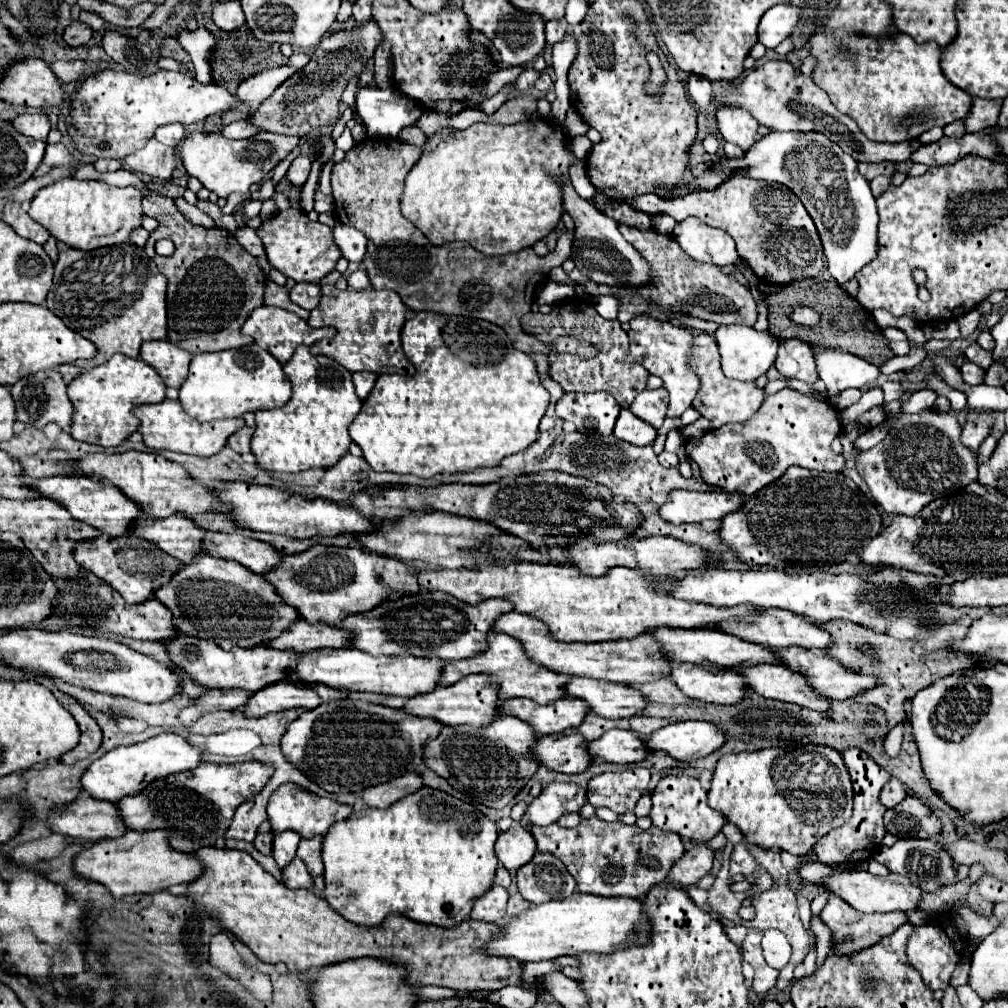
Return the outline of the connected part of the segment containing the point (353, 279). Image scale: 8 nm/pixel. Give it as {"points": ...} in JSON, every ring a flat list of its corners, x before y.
{"points":[[365,270,353,272,353,274,347,278,347,284,349,284,349,288,355,288,355,290,363,290,363,288,369,288,369,286,371,286]]}

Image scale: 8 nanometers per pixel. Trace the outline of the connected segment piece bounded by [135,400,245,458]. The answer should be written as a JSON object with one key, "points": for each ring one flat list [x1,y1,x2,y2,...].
{"points":[[163,400,159,404,145,404,135,408,135,416,141,420,139,432,143,436,143,442,147,448,155,450,171,450,171,452,181,452,181,454,191,454,191,456,201,456,209,458,215,456,225,444,231,434,235,434,239,428,243,428,243,418,231,418,231,420,215,420,201,424,189,414,183,412,181,404,177,400]]}

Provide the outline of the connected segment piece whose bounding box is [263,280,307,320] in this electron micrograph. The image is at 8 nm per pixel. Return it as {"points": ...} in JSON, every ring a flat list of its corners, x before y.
{"points":[[269,280,267,286,265,286,265,296,263,296,263,300,265,300,267,306,279,306,279,308,291,310,291,312,299,314,299,318,307,320,307,312,289,300,289,294,287,294,287,288,285,288,285,286,277,286,275,282]]}

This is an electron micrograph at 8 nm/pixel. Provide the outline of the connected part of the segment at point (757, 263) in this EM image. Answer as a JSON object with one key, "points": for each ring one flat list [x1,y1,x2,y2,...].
{"points":[[735,176,713,192,693,192,677,200,659,200,655,194,643,194,633,200,633,206,645,214,665,212,677,222,687,216,697,216,705,224,729,232,737,244,739,256,767,284,789,284,799,278,811,278,825,266,825,254,817,228,803,208,801,200,783,184]]}

